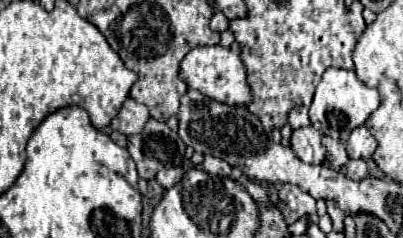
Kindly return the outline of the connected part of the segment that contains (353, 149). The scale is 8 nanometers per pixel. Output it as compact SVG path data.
M359 126L355 128L355 132L351 132L349 140L347 140L347 154L349 158L371 158L373 152L377 148L377 140L373 138L373 134L365 128L365 126Z

